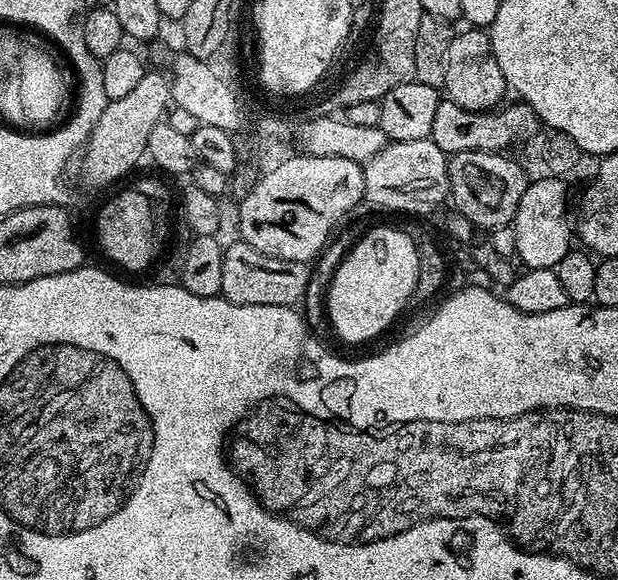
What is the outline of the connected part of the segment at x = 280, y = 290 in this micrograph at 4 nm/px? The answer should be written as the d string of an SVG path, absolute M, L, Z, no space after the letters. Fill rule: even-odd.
M243 241L227 244L222 257L220 295L234 305L278 305L295 308L307 293L310 267L307 262L282 260L259 252Z

